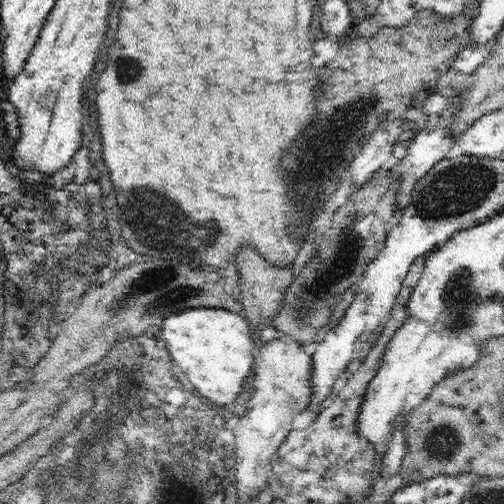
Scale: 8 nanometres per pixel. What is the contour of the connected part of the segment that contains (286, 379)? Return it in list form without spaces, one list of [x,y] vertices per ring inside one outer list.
[[[273,339],[262,346],[254,360],[254,392],[248,402],[242,402],[246,412],[239,417],[236,428],[233,431],[236,438],[236,493],[239,500],[251,499],[258,495],[267,485],[271,460],[278,452],[280,446],[286,441],[288,433],[292,430],[292,421],[297,414],[306,409],[312,398],[312,374],[313,359],[300,343],[288,344],[284,340]]]

